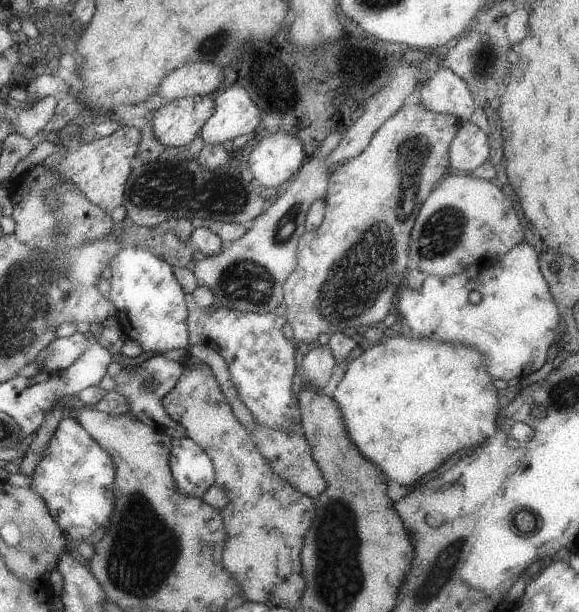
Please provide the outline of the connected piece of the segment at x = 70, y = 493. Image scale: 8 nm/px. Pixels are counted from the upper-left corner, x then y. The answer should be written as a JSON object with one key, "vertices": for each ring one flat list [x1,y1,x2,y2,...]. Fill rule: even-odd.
{"vertices":[[70,417,62,418,48,440,38,465,31,474,31,490,43,498,47,512,64,536,75,542,97,544,113,510,112,482,115,464,85,429]]}

